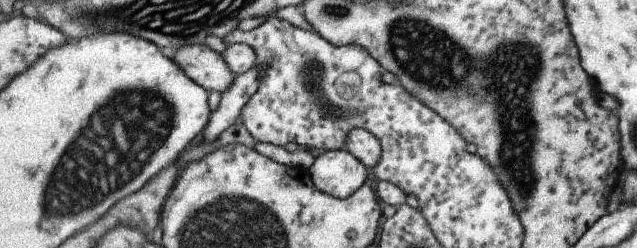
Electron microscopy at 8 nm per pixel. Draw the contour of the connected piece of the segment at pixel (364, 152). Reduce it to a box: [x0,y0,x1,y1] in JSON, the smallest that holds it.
[347,129,383,171]

